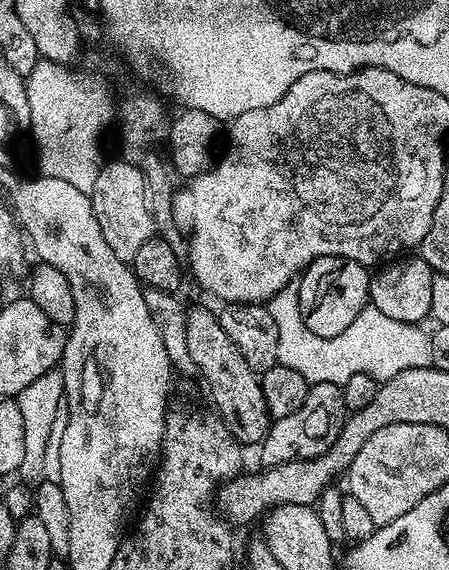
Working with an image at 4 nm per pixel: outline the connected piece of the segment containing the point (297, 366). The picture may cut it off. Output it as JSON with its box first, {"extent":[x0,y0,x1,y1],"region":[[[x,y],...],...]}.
{"extent":[269,283,432,386],"region":[[[294,283],[286,284],[269,301],[269,307],[273,322],[277,322],[279,363],[289,366],[289,370],[297,370],[297,374],[301,374],[308,385],[329,382],[342,386],[353,374],[369,374],[382,382],[393,378],[393,374],[401,374],[401,370],[432,367],[431,332],[419,324],[397,322],[397,318],[389,318],[376,308],[363,308],[341,334],[333,338],[321,338],[303,324]]]}

